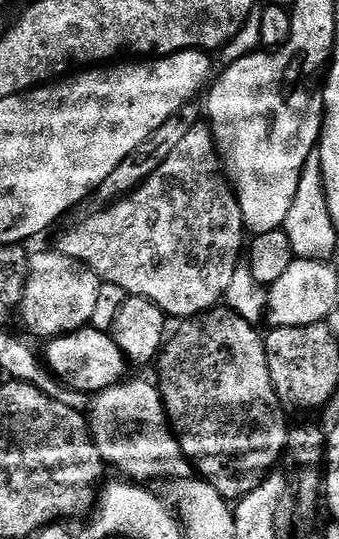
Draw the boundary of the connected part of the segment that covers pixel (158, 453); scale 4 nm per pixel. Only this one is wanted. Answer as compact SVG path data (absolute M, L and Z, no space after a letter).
M124 378L122 383L94 392L85 418L91 428L91 440L97 445L104 464L124 471L128 480L151 485L154 479L187 479L193 467L184 455L163 407L158 386L147 379Z

